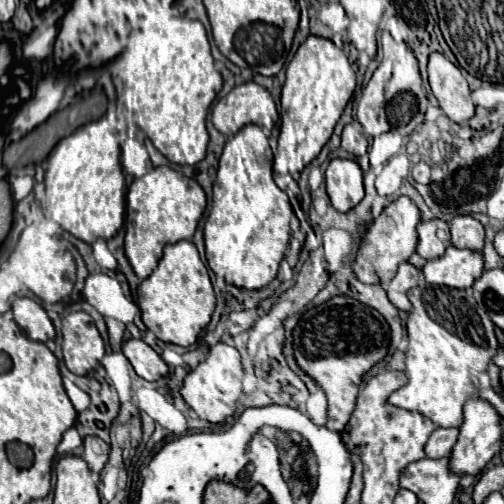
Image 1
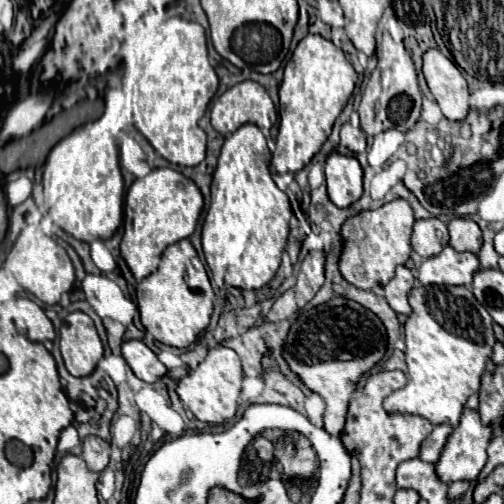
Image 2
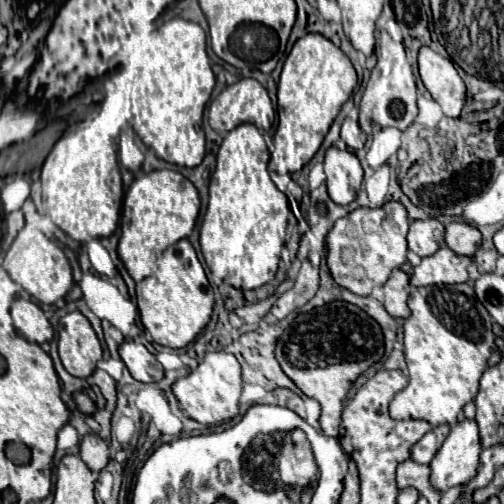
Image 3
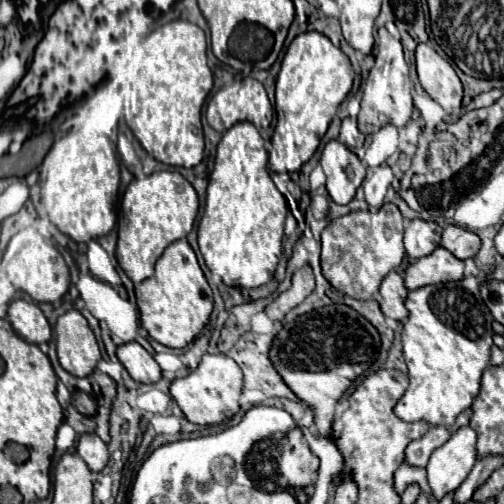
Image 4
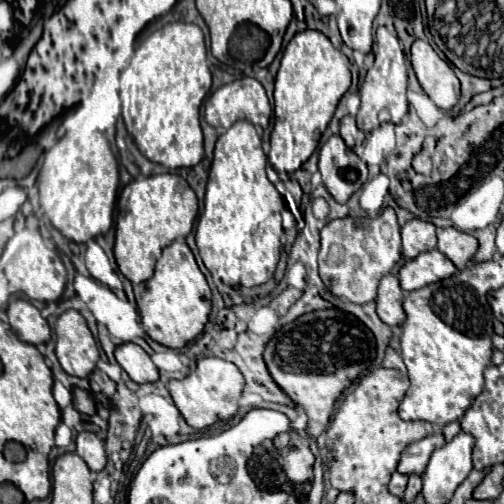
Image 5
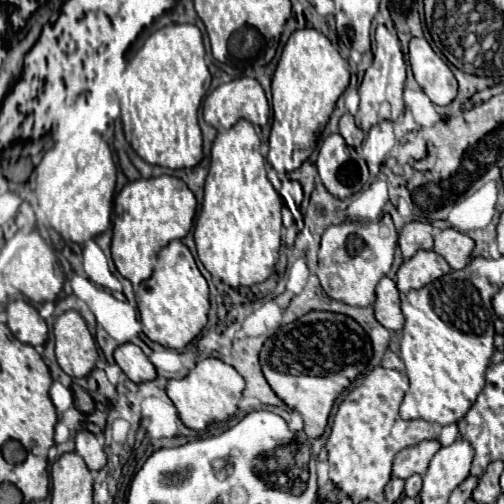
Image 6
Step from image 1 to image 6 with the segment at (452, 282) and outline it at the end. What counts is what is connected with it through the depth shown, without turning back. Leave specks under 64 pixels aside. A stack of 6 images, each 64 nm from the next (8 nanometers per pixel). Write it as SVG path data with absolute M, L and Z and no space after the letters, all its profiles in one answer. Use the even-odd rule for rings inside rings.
M420 250L398 268L396 286L402 294L408 294L410 290L422 288L448 272L450 272L450 266L440 254L432 250Z

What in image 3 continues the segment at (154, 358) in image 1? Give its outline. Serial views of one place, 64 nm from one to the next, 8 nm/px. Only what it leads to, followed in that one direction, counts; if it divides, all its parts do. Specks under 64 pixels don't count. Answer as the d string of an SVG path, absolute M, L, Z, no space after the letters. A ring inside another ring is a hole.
M126 340L120 346L120 356L136 380L140 380L140 382L162 380L162 376L164 376L162 364L156 360L154 354L148 352L148 348L142 342Z

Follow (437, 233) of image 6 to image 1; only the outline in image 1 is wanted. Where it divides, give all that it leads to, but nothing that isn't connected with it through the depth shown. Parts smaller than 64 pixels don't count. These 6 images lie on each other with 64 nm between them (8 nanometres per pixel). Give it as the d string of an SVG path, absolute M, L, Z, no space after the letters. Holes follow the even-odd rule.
M456 216L450 222L452 244L456 248L482 250L484 248L484 226L474 216Z

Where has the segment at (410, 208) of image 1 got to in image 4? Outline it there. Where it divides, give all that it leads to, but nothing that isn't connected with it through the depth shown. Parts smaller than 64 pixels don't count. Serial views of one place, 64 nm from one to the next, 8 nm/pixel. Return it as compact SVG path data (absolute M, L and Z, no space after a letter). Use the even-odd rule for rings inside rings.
M384 204L380 210L358 210L332 220L322 232L322 272L328 282L356 298L370 300L380 288L384 276L398 268L406 258L404 250L404 216L396 204Z

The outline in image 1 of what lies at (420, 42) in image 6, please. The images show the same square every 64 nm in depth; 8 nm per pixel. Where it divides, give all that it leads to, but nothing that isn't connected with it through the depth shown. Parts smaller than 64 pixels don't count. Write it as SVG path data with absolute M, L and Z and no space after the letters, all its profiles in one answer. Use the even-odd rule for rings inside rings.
M434 52L430 54L428 74L432 92L438 98L442 112L456 124L468 122L474 116L474 104L462 72L444 54Z

